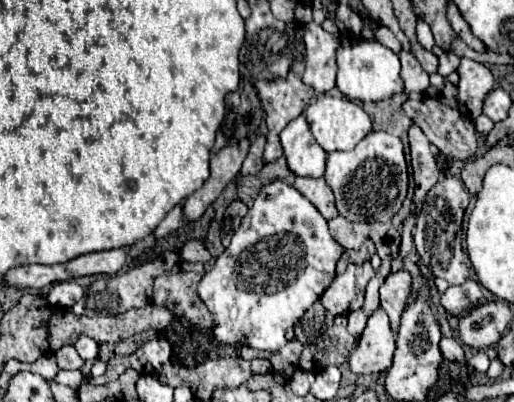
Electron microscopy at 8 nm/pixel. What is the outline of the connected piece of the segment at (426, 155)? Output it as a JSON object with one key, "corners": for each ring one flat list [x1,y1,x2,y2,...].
{"corners":[[410,125,408,139,410,139,410,155,412,155,412,175,414,175,414,183,416,183,414,199,412,199,412,207,410,207,410,215,414,215,418,205,424,201,426,193,430,191,430,187,436,185,440,173,438,173,438,165,436,165,434,147,418,125]]}

